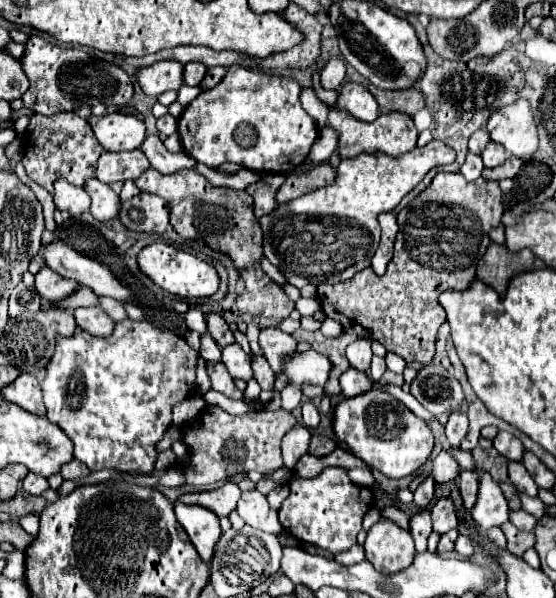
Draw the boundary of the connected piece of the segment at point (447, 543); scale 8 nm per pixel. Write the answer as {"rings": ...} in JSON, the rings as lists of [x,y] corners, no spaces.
{"rings":[[[450,530],[450,532],[442,534],[442,536],[440,536],[440,542],[438,542],[438,552],[444,554],[444,552],[454,550],[454,542],[456,542],[456,538],[458,538],[458,530]]]}

